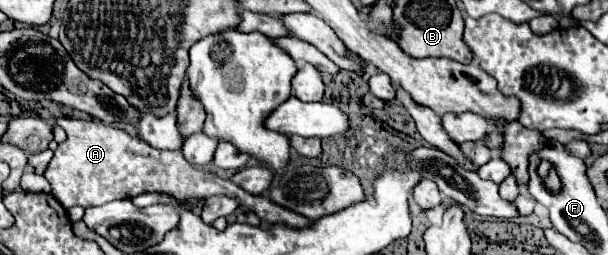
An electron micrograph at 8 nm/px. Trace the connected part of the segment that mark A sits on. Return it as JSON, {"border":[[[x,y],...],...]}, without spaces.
{"border":[[[63,117],[57,119],[57,125],[65,129],[67,141],[59,143],[43,175],[51,183],[53,195],[57,197],[57,201],[61,201],[61,205],[65,205],[65,209],[73,205],[81,205],[81,207],[105,205],[115,199],[131,199],[147,191],[157,191],[157,193],[169,193],[177,199],[227,195],[233,197],[241,207],[257,213],[257,217],[269,225],[277,223],[287,227],[307,227],[313,223],[307,217],[295,215],[293,211],[279,207],[267,195],[259,195],[259,197],[249,195],[241,187],[233,185],[227,179],[217,177],[215,173],[207,173],[193,165],[187,165],[187,161],[181,157],[179,151],[153,149],[141,143],[137,137],[127,135],[121,129],[93,123],[93,121]]]}

